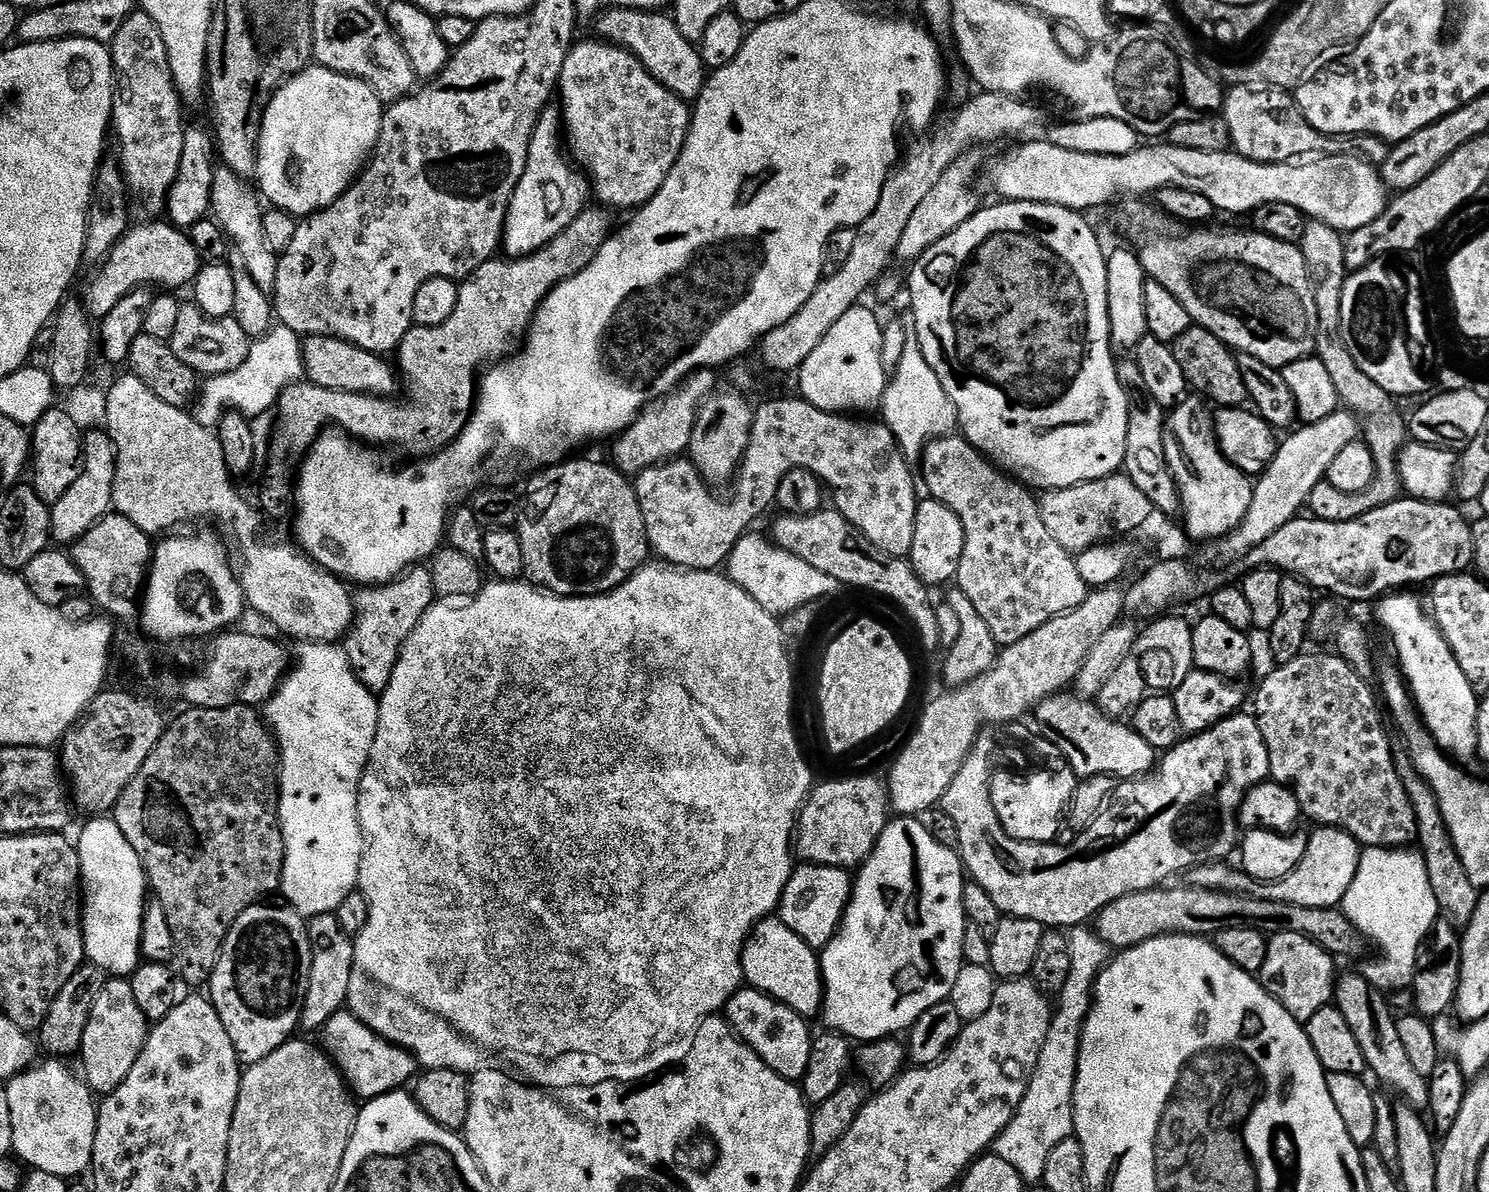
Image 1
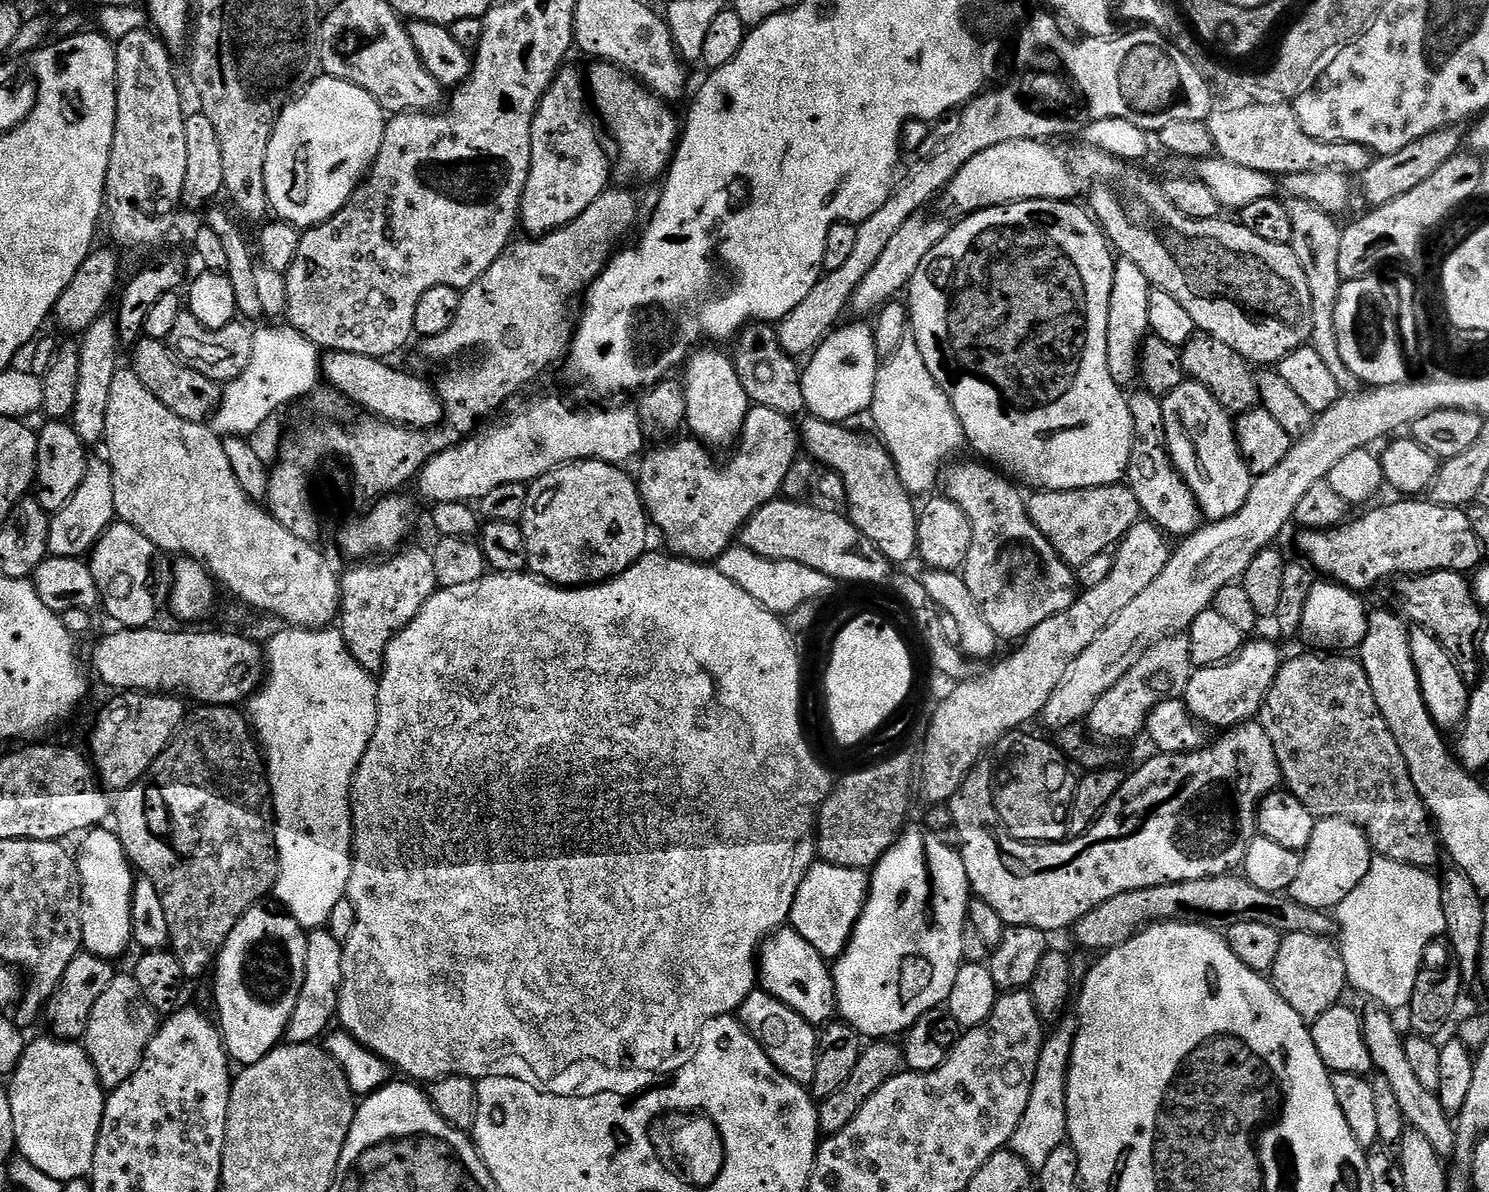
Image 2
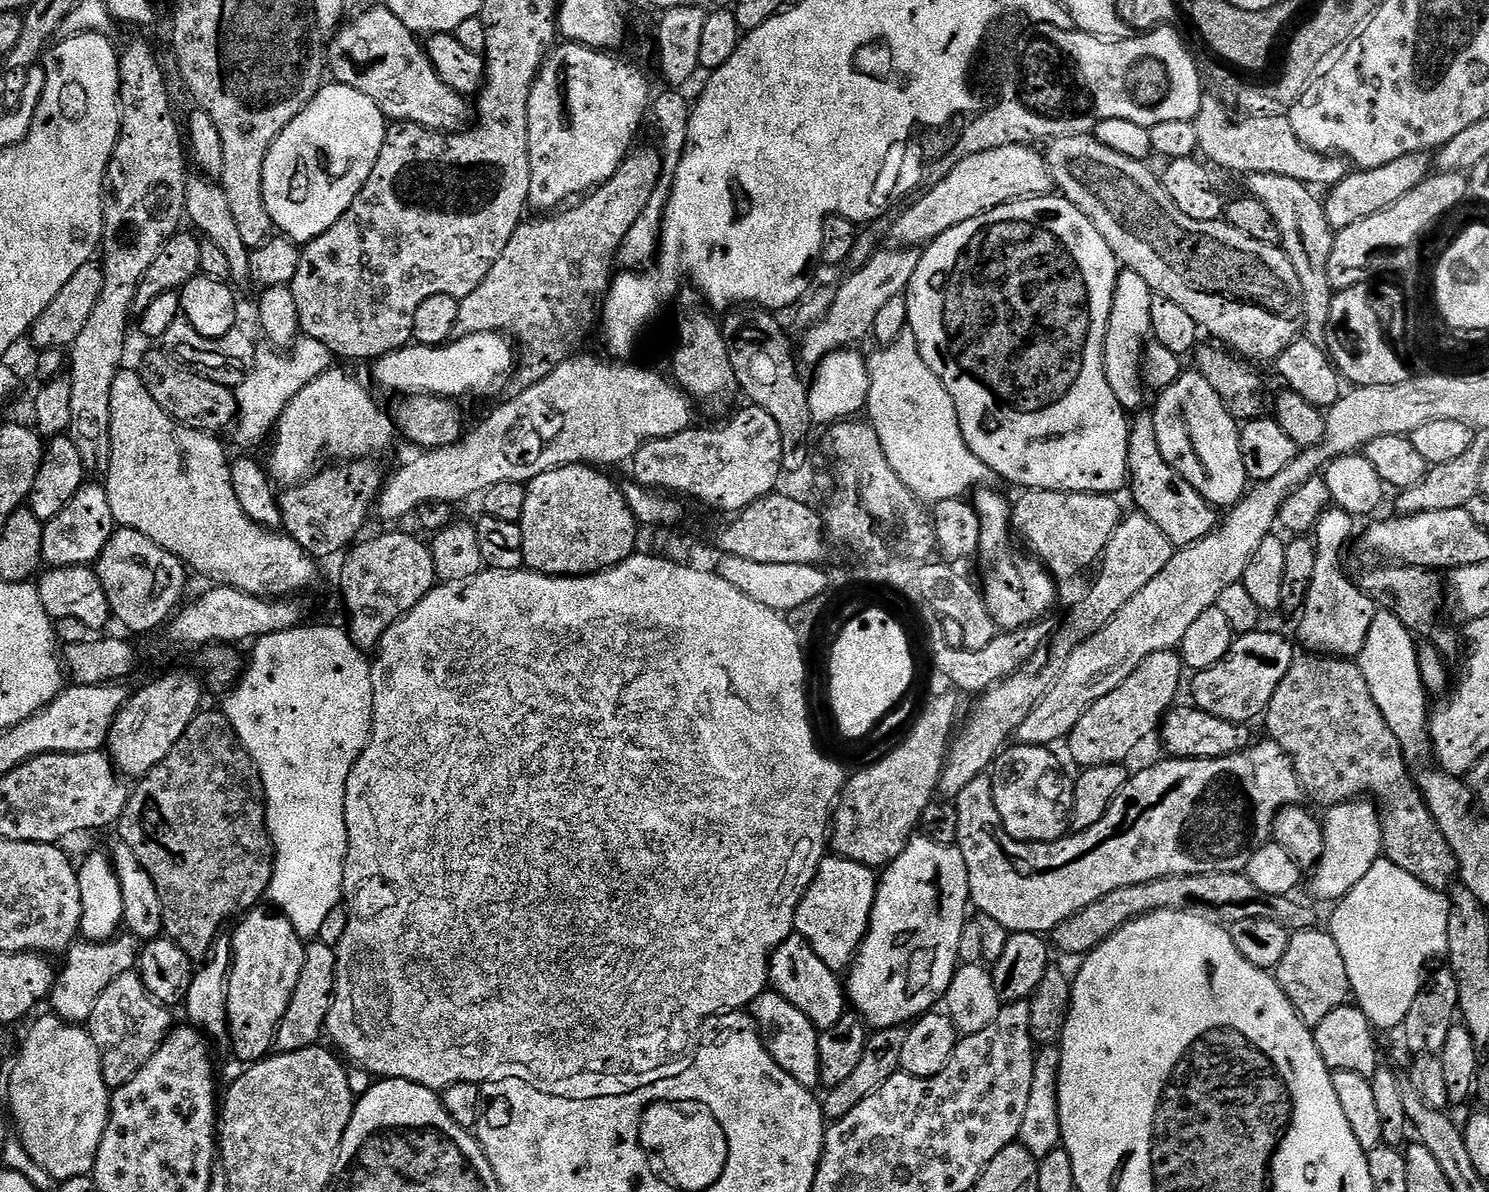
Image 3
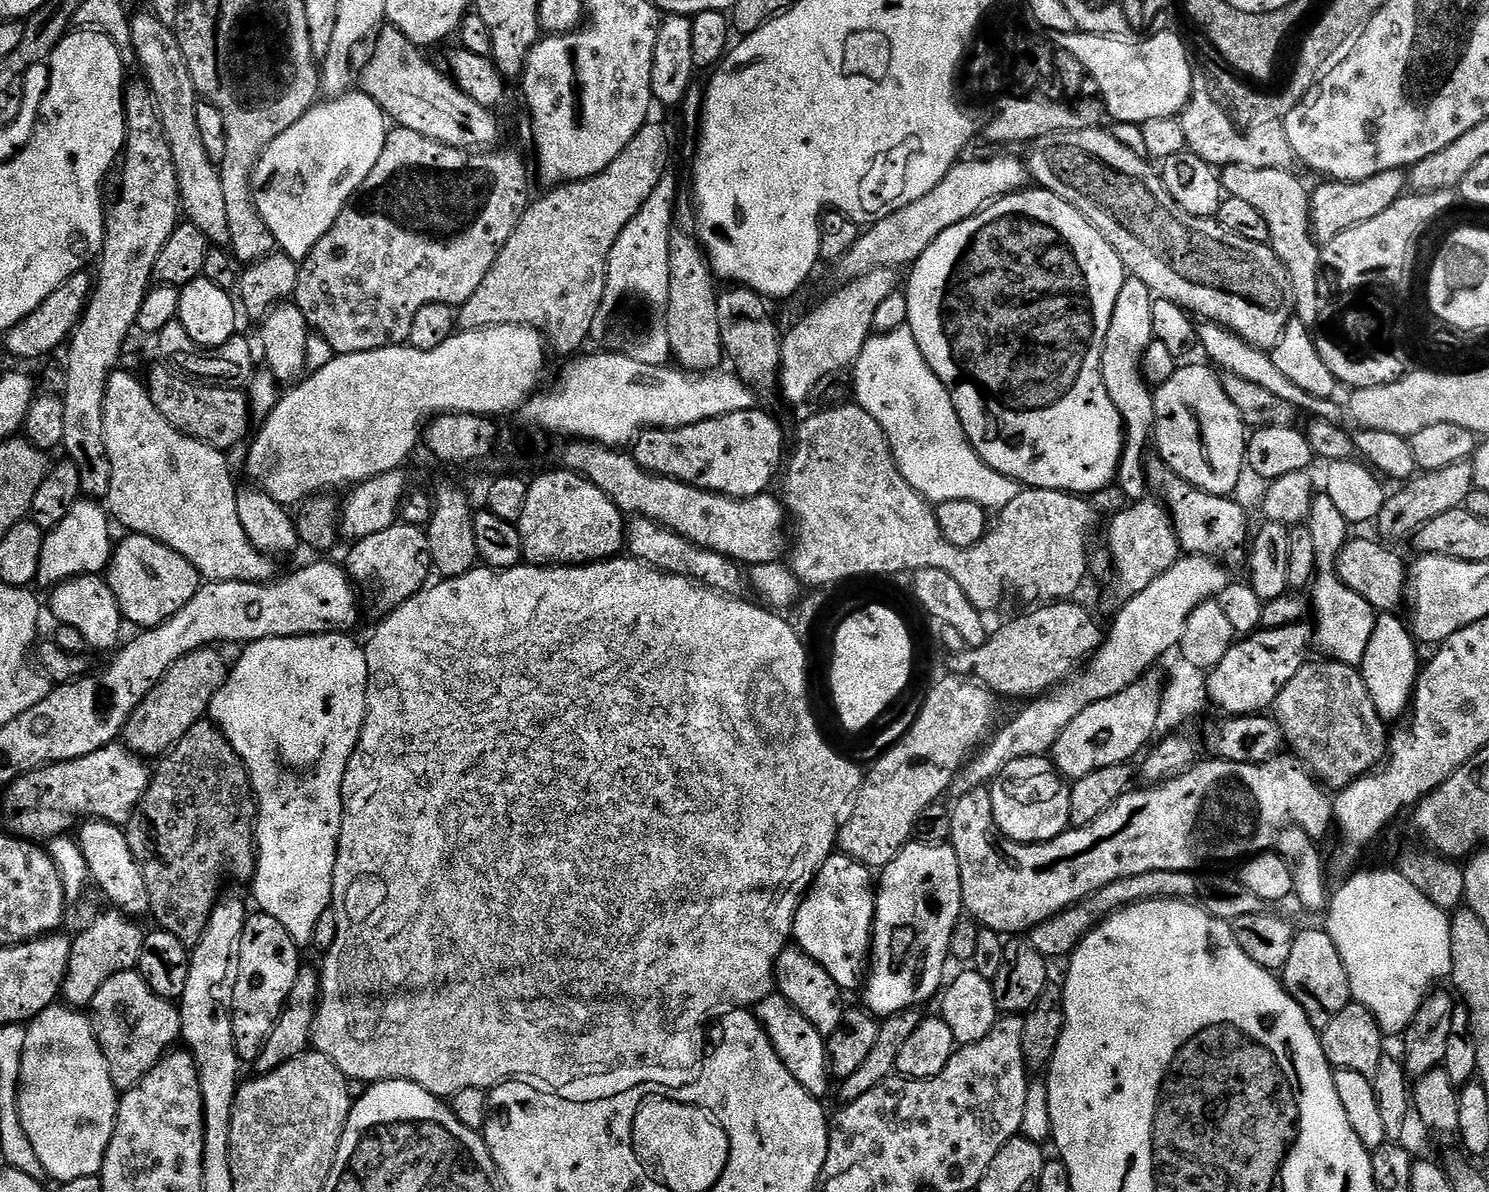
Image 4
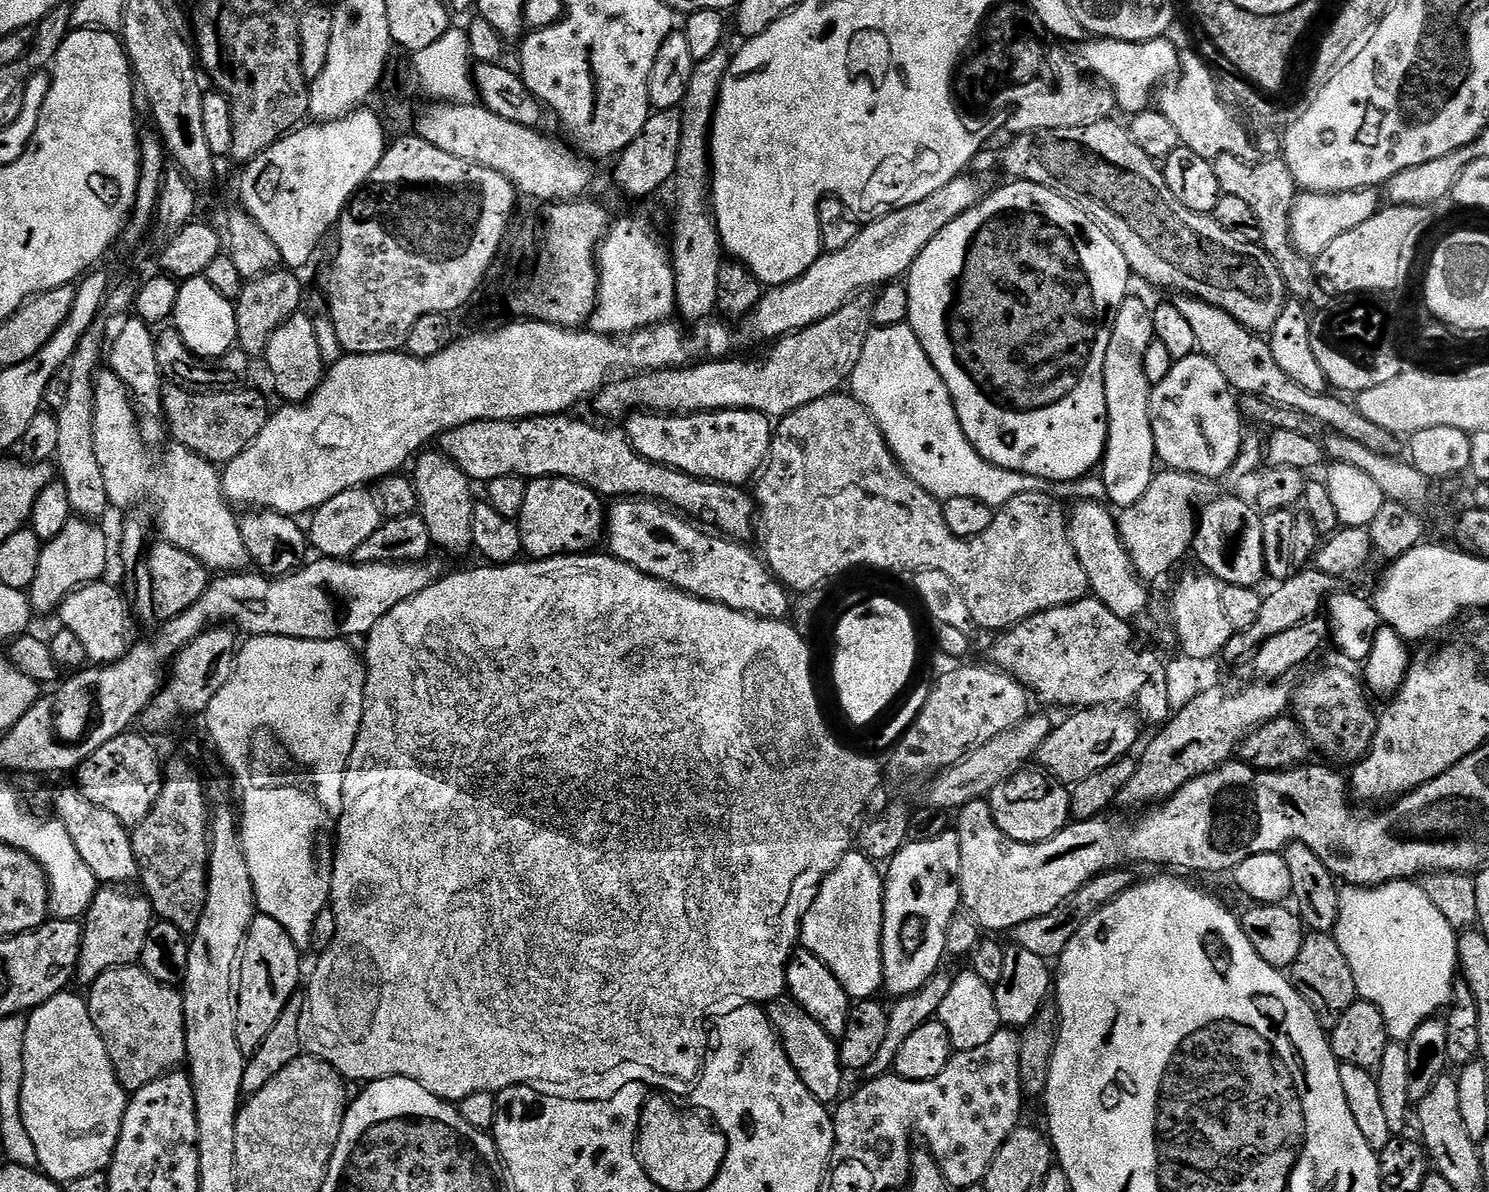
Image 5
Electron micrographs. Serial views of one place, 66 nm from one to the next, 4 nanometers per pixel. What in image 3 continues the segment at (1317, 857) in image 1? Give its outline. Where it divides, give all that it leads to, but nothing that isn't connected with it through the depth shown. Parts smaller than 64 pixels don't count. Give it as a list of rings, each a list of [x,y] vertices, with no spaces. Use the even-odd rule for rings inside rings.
[[[1361,798],[1327,809],[1323,815],[1324,845],[1320,860],[1311,873],[1312,896],[1316,900],[1339,902],[1346,894],[1350,894],[1350,890],[1354,890],[1354,886],[1358,886],[1358,882],[1362,882],[1362,878],[1366,878],[1370,866],[1381,859],[1384,851],[1381,813],[1375,803]]]

